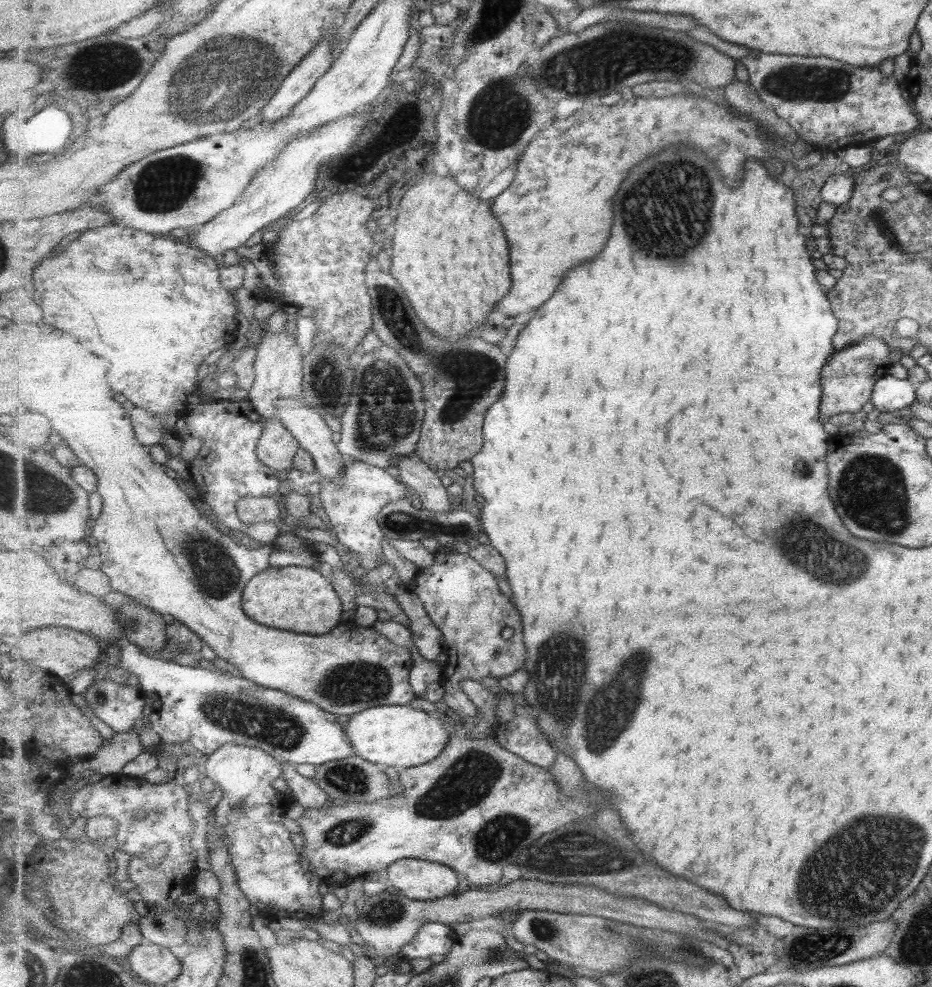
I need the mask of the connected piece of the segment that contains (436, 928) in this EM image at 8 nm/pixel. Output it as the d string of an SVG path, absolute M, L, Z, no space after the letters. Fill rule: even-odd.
M440 921L427 922L421 926L415 938L403 946L402 954L404 959L429 958L435 954L448 955L453 945L458 941L459 936Z

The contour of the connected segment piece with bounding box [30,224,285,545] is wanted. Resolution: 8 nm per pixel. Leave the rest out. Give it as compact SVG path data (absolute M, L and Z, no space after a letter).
M115 224L82 231L64 248L67 250L61 254L42 260L34 271L35 282L30 294L36 302L41 300L37 304L45 304L47 324L55 324L57 328L65 328L65 332L73 332L73 336L81 336L91 352L105 356L113 364L113 372L109 372L113 390L127 396L135 407L150 410L164 422L168 433L181 441L189 436L202 438L202 449L190 462L195 494L229 529L246 533L255 545L273 545L282 533L277 522L247 524L240 519L237 510L237 501L244 496L278 496L285 491L285 485L275 476L276 470L263 464L258 455L266 419L254 415L247 398L212 400L203 396L197 382L199 366L205 358L213 351L228 348L239 332L235 318L239 307L234 292L222 284L222 265L218 259L191 247L187 241Z

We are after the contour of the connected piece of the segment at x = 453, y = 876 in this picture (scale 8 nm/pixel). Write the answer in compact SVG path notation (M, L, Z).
M399 859L387 873L393 890L418 901L449 896L459 884L456 869L437 861Z

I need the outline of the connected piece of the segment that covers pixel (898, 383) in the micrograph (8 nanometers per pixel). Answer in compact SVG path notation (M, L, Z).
M887 374L873 383L870 402L879 412L891 412L905 408L916 400L915 387L916 385L907 379L893 378Z

